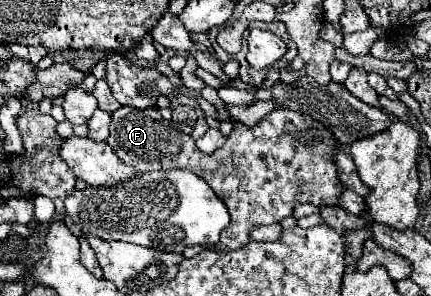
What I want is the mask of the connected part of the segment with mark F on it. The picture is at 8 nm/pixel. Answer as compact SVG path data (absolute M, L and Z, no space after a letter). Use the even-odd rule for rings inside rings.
M126 105L116 109L106 141L138 173L182 169L202 177L226 203L232 219L218 247L214 247L218 253L242 249L250 241L254 227L282 221L292 215L296 203L336 205L344 193L344 185L338 181L338 169L334 169L334 149L340 145L334 133L318 125L312 117L287 108L268 113L254 127L236 121L226 143L212 155L200 151L194 139L158 115L156 107L140 111Z

